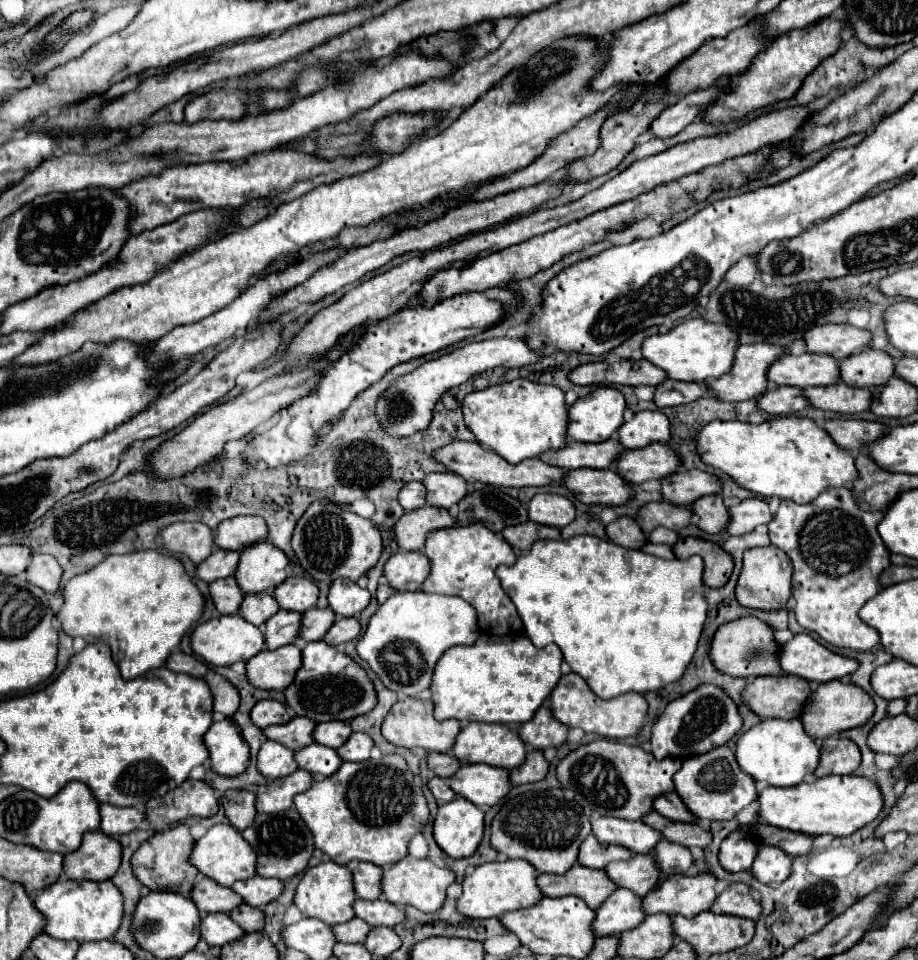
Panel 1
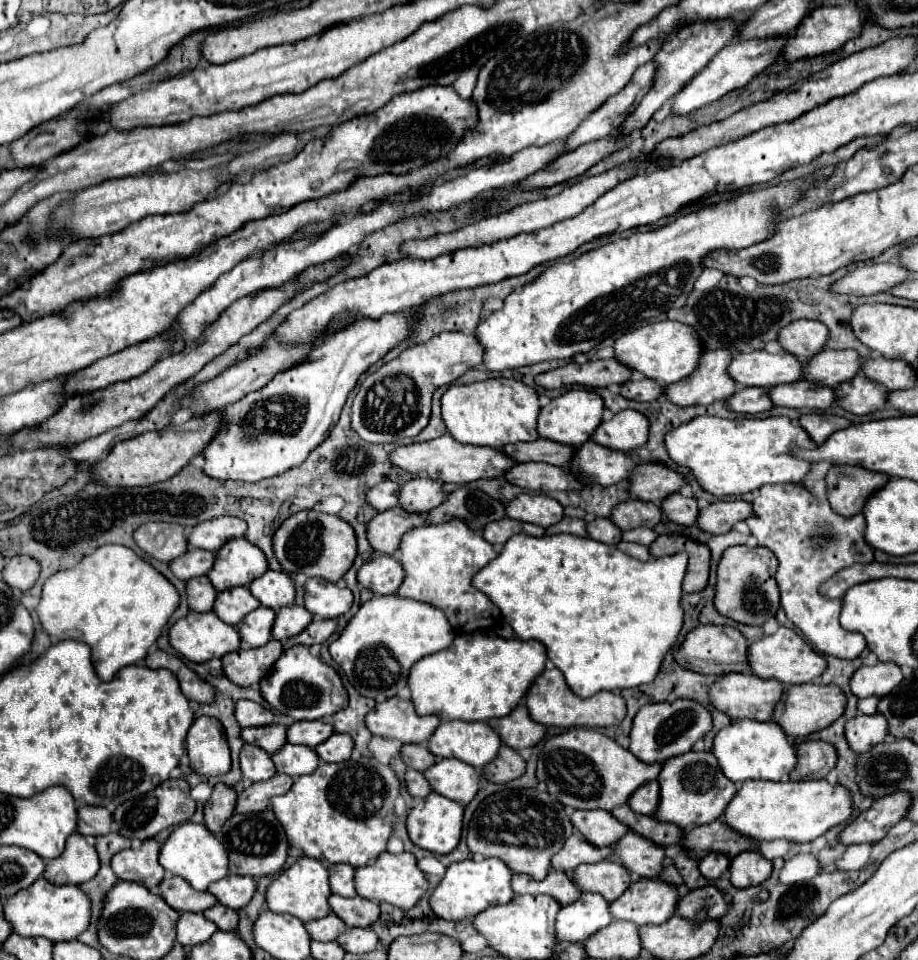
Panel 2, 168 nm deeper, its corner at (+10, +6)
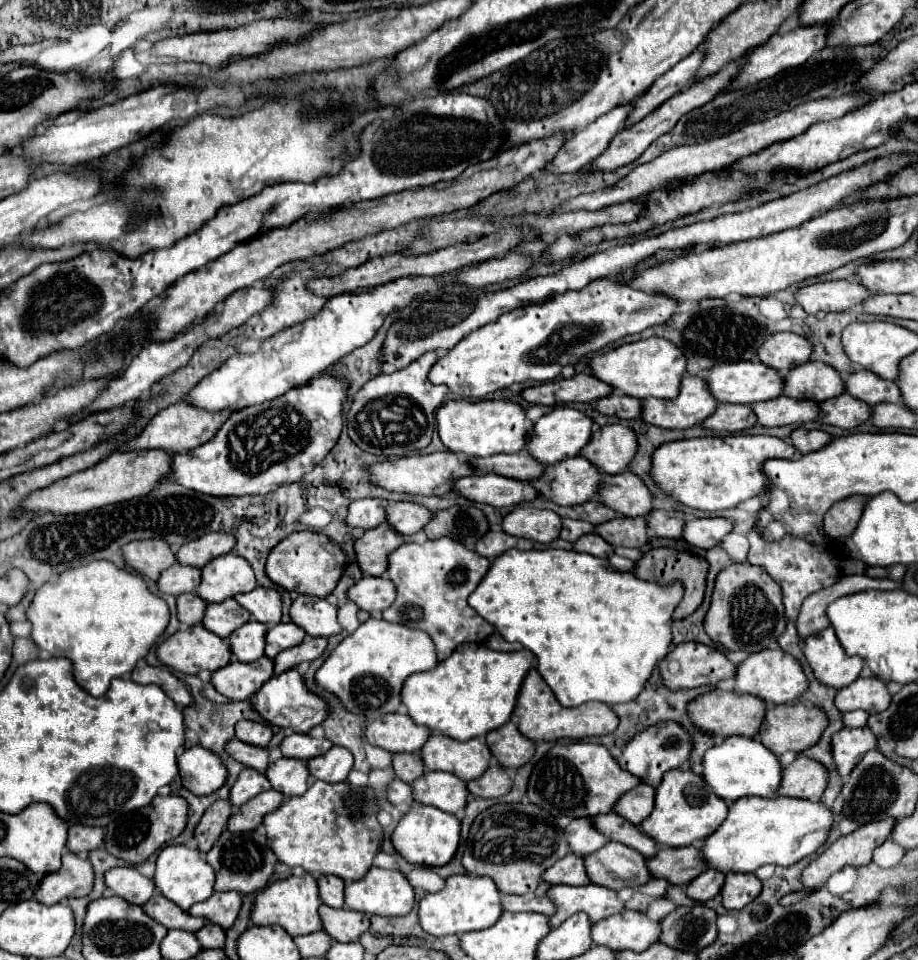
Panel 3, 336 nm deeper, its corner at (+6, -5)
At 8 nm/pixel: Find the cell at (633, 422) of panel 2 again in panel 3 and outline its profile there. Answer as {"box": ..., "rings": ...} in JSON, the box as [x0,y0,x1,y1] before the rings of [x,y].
{"box":[581,425,637,473],"rings":[[[605,425],[591,435],[591,441],[581,449],[581,455],[591,461],[601,473],[623,473],[637,453],[637,435],[623,425]]]}

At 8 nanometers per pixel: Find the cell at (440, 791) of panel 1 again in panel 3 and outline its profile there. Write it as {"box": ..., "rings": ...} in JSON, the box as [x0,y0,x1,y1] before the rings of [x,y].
{"box":[387,779,413,807],"rings":[[[393,779],[387,787],[387,801],[395,807],[405,807],[413,803],[413,789],[411,785],[405,785],[399,779]]]}

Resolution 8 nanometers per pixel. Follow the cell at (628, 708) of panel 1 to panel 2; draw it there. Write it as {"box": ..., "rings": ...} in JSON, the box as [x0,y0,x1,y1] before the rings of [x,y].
{"box":[527,668,627,728],"rings":[[[547,668],[529,688],[527,692],[527,708],[529,714],[535,722],[545,724],[545,726],[563,726],[563,728],[573,728],[573,726],[589,726],[589,728],[599,728],[599,726],[617,726],[627,714],[627,704],[625,698],[617,692],[599,692],[591,698],[579,698],[575,692],[567,686],[563,672],[559,668]]]}

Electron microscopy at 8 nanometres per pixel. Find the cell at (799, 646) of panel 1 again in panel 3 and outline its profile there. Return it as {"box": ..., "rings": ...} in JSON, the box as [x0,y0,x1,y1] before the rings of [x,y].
{"box":[733,649,807,705],"rings":[[[763,649],[759,653],[749,655],[743,663],[737,665],[737,673],[733,679],[735,693],[761,697],[767,705],[795,703],[801,697],[801,693],[805,693],[805,689],[807,689],[807,677],[801,665],[781,649]]]}

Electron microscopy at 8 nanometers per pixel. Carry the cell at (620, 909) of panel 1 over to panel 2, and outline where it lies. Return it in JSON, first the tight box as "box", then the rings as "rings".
{"box":[557,892,613,942],"rings":[[[585,892],[577,902],[563,906],[557,914],[557,938],[567,942],[583,942],[597,930],[613,922],[607,910],[609,902],[601,894]]]}

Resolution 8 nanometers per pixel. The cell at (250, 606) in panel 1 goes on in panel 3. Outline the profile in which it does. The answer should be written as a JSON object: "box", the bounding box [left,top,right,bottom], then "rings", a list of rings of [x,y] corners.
{"box":[203,599,251,639],"rings":[[[227,599],[221,603],[207,605],[203,627],[225,639],[247,621],[251,621],[251,615],[235,599]]]}

